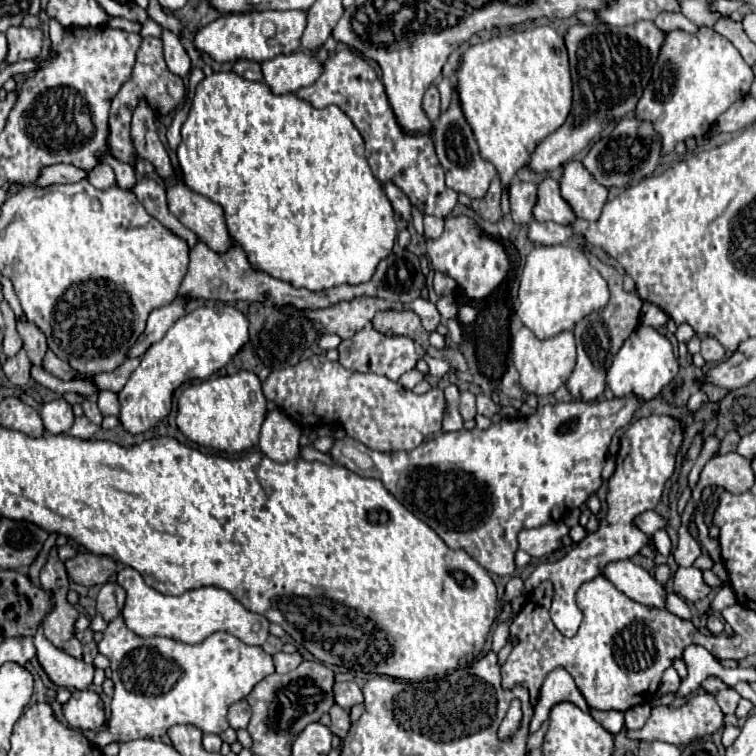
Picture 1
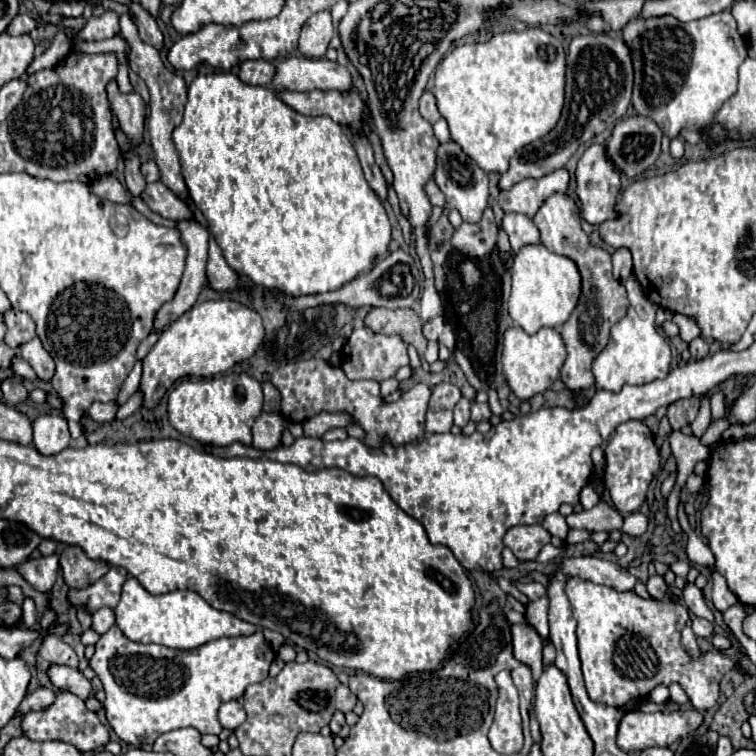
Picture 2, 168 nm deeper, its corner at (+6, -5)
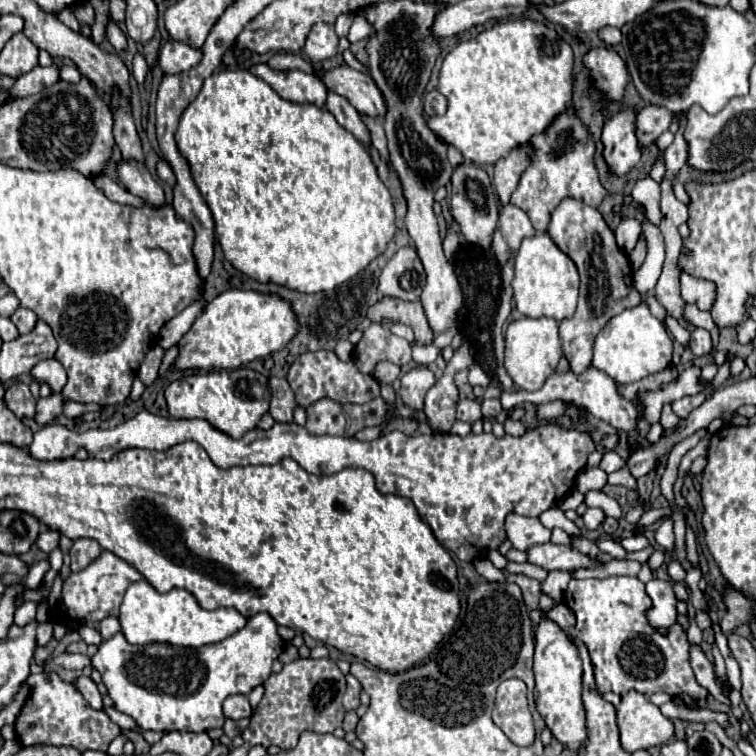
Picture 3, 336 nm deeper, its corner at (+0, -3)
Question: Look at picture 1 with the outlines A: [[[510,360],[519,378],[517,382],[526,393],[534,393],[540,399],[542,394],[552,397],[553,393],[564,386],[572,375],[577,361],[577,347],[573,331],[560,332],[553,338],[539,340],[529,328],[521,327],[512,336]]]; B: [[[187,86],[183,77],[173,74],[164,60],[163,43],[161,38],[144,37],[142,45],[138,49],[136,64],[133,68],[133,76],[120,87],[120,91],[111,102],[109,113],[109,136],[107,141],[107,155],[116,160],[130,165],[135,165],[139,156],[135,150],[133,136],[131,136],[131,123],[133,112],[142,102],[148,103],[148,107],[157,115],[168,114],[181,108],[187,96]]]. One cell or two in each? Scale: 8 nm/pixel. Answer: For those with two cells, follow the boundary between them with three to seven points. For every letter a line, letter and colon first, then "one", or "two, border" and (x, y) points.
A: one
B: one

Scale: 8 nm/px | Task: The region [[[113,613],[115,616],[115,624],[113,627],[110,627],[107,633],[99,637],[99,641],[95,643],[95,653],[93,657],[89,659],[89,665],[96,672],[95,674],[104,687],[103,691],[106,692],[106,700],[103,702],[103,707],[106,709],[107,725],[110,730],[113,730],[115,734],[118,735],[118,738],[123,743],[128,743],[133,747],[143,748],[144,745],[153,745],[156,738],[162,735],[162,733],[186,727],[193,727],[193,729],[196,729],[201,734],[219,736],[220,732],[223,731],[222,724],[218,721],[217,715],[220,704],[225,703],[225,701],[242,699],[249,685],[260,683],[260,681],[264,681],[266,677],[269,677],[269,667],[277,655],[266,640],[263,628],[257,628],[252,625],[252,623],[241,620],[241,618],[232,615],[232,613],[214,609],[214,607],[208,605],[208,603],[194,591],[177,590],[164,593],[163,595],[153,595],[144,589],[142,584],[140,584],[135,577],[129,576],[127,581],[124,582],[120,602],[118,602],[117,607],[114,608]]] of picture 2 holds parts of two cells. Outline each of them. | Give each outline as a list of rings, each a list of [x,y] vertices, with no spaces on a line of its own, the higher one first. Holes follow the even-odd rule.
[[[132,576],[124,582],[120,602],[113,613],[115,625],[130,641],[152,643],[176,650],[192,650],[215,639],[252,635],[257,630],[252,623],[241,620],[232,613],[214,609],[194,591],[177,590],[153,595]]]
[[[117,625],[95,643],[95,653],[89,659],[90,667],[96,672],[106,693],[103,707],[107,725],[123,743],[143,748],[153,745],[162,733],[193,727],[201,734],[220,735],[222,724],[218,721],[218,708],[221,703],[243,698],[249,685],[260,683],[269,677],[269,667],[277,653],[265,638],[263,628],[257,628],[252,635],[215,639],[192,650],[176,650],[157,644],[143,644],[130,641]]]

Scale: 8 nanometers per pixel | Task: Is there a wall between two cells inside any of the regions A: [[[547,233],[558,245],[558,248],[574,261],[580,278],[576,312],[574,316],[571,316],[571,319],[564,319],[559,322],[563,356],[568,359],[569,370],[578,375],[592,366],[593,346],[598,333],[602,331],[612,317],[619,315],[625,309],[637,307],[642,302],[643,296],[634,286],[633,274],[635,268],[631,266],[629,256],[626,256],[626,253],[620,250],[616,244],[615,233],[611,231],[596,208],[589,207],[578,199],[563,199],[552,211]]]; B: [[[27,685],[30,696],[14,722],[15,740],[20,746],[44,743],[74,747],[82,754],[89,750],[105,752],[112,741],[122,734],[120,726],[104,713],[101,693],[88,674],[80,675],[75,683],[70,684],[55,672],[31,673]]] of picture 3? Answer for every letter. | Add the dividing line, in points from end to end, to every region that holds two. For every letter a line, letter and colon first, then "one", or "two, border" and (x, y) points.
A: one
B: two, border (73, 684), (93, 708), (102, 710)

